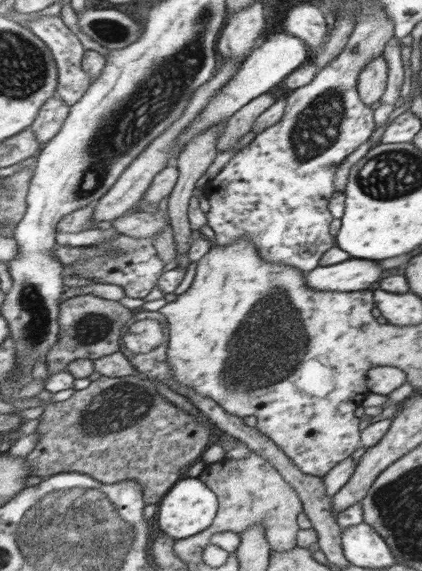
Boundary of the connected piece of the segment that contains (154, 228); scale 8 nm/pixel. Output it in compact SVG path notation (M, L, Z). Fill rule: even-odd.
M134 211L127 215L121 214L111 221L112 227L120 235L127 237L151 237L154 239L167 226L167 216L159 211Z

